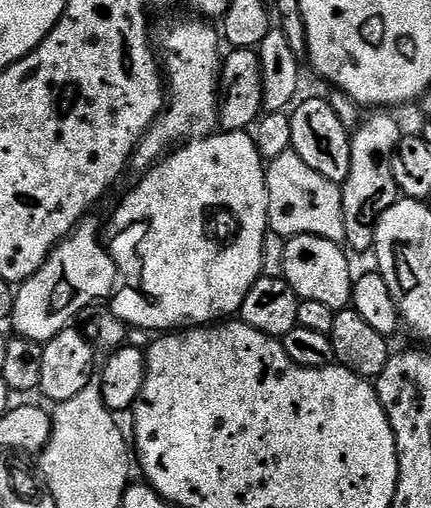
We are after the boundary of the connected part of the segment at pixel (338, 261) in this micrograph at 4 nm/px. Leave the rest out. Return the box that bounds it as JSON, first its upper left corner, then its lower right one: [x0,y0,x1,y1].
[283,236,355,310]

